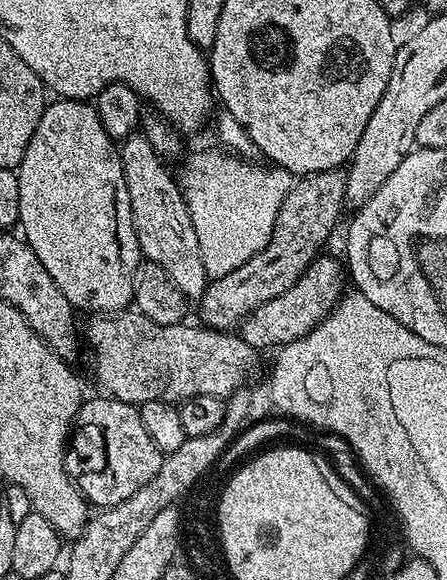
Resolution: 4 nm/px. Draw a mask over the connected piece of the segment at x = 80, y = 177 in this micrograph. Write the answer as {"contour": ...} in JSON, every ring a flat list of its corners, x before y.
{"contour":[[61,97,47,102,40,125,36,125,36,133,32,133,28,149,24,149,16,174,20,181,18,227,21,238,25,239,32,253,40,257,40,265,48,269,48,277,60,285,64,297,68,297,70,304,79,312,127,310,134,297,138,265,143,262,142,250,132,221,132,205,128,201,120,147,108,137,108,133,104,133,97,106,90,101]]}

